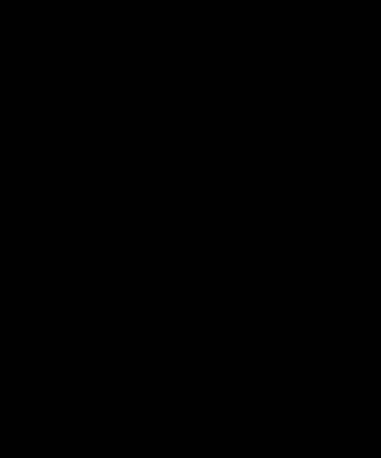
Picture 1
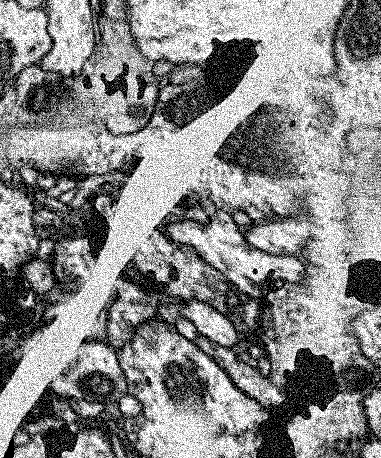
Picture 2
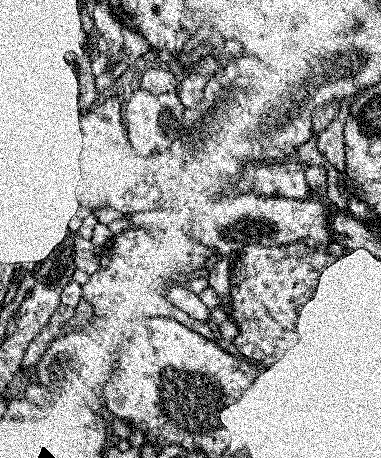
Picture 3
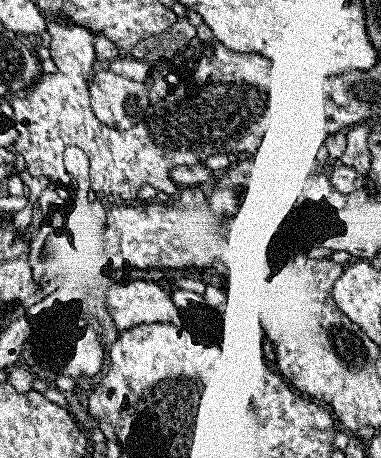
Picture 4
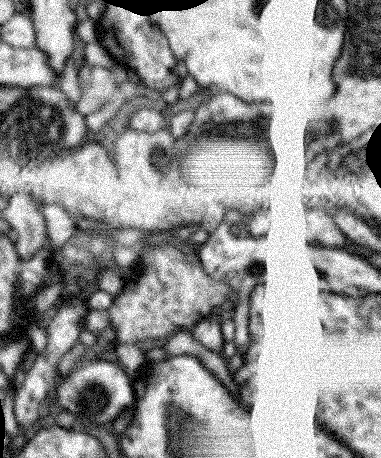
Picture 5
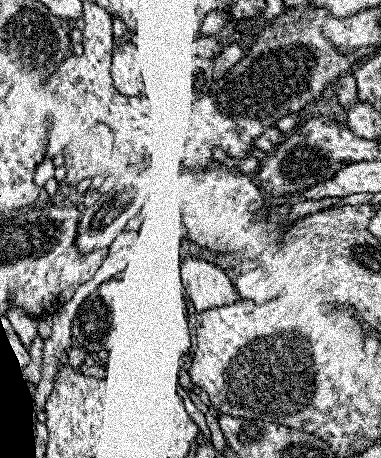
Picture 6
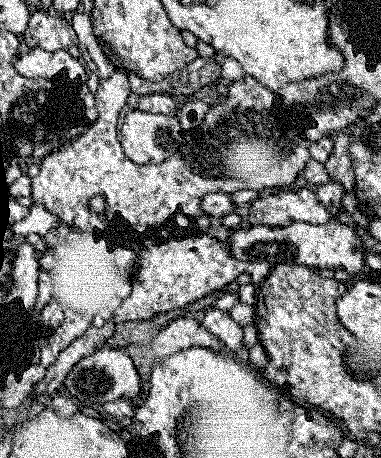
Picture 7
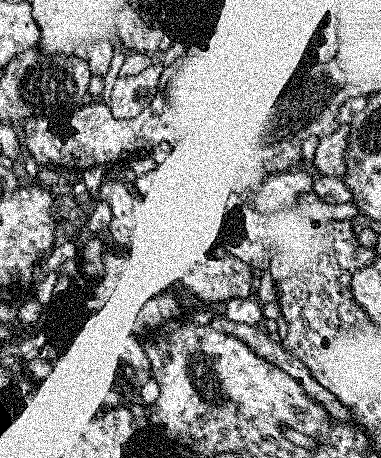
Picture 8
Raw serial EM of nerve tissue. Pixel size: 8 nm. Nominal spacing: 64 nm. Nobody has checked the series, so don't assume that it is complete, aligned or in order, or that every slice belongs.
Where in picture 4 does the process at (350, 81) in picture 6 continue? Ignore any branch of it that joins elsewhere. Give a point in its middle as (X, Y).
(337, 144)

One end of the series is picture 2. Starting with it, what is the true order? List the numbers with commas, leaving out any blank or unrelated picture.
2, 8, 5, 3, 7, 4, 6

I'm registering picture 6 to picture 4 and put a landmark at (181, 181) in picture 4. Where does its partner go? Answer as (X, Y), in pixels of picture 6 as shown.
(247, 147)

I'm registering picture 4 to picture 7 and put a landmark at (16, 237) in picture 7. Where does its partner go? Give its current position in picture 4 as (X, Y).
(0, 184)

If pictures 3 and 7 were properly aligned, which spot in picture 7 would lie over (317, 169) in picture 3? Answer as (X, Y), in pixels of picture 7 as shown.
(325, 193)

